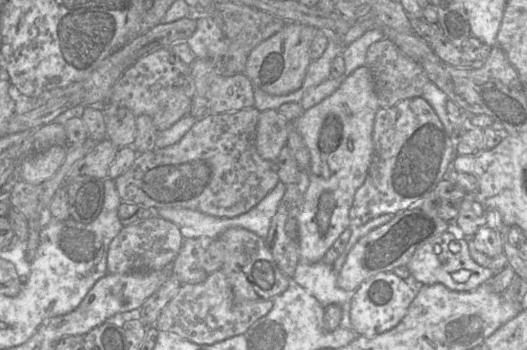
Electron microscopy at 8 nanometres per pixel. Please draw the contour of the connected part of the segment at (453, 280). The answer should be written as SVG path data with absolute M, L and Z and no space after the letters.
M444 232L419 248L408 264L413 282L418 285L443 284L454 291L470 291L491 280L494 272L478 265L471 257L468 238L457 240L449 232Z

